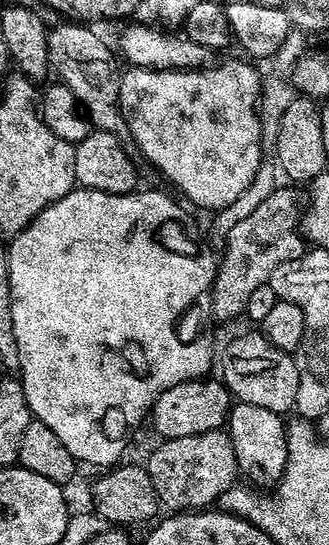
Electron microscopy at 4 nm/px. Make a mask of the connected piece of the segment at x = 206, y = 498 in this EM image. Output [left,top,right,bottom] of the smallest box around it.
[147,431,238,511]

